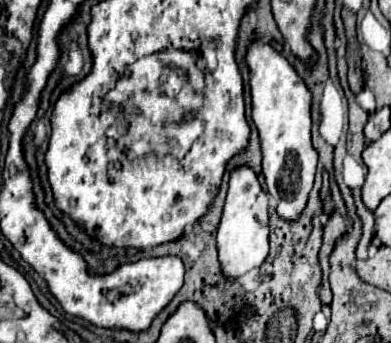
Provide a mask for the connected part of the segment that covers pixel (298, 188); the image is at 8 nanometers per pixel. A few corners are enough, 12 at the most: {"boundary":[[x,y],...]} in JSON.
{"boundary":[[269,44],[247,52],[277,214],[295,222],[319,160],[311,92]]}

